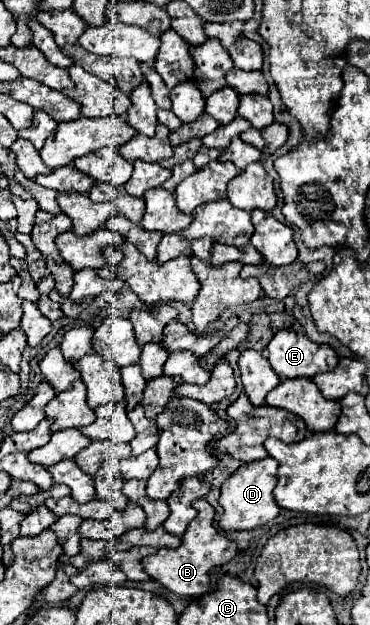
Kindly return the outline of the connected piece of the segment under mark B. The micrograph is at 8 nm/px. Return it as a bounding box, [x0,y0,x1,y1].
[143,499,237,597]

